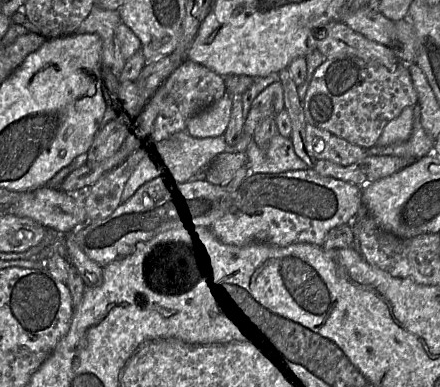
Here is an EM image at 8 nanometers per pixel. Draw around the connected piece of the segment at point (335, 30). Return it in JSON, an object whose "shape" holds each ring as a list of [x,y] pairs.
{"shape":[[[342,21],[331,22],[323,28],[317,30],[317,49],[327,58],[335,55],[352,54],[360,57],[369,64],[382,65],[394,71],[402,61],[397,55],[385,45],[372,41],[362,34],[351,29]]]}

